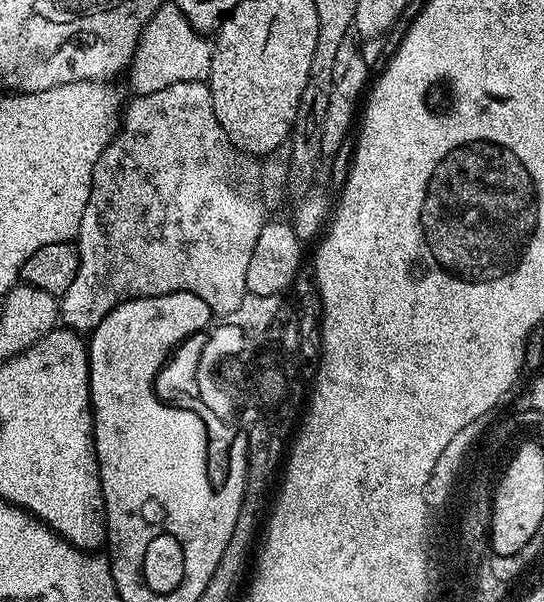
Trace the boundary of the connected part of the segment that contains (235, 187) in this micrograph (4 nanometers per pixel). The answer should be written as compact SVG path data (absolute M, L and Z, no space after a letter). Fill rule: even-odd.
M196 80L195 82L175 82L171 86L163 86L163 90L155 90L146 96L134 95L133 101L126 103L121 117L121 126L112 142L99 154L99 162L95 162L93 171L93 185L91 186L91 198L87 198L87 210L83 210L83 218L79 222L79 230L75 237L77 253L79 254L79 270L76 271L76 278L62 297L60 297L60 321L69 329L76 332L93 331L99 322L108 314L111 309L121 304L122 300L132 300L139 296L162 296L172 292L190 292L199 298L203 298L205 307L210 313L221 315L221 318L228 318L237 307L239 302L247 295L247 265L251 262L251 250L255 250L255 242L259 238L259 230L267 223L267 209L261 201L259 190L259 174L261 173L260 163L247 152L241 152L233 143L231 138L219 126L219 118L215 118L215 106L211 102L211 94L206 81ZM159 180L171 180L169 186L175 184L175 220L163 220L165 210L155 208L153 200L153 188L157 184L165 184Z

